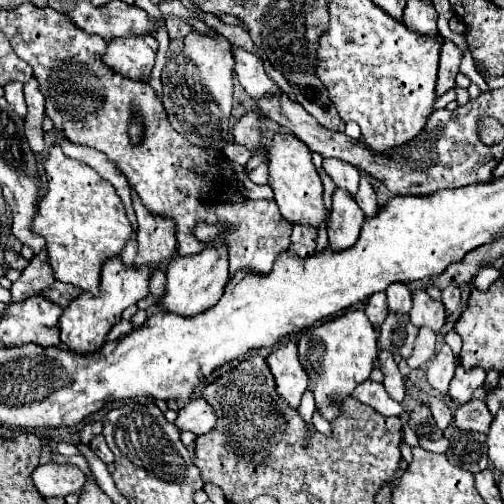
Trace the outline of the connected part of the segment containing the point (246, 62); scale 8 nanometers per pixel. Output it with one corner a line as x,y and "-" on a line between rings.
235,47
235,75
251,99
281,95
279,85
265,73
263,61
257,55
247,53
239,47

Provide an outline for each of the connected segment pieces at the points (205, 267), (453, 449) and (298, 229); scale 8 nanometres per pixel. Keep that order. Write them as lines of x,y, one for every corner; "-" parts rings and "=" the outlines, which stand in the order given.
197,223
193,227
193,235
197,241
205,245
203,251
195,255
175,255
171,257
167,265
167,285
165,285
165,297
159,303
165,311
177,313
177,315
197,315
209,307
215,305
217,299
221,299
223,289
229,281
227,271
227,243
225,237
231,233
229,223
215,225
215,223
=
455,431
449,435
447,459
451,463
461,463
463,469
477,473
487,469
487,443
485,433
=
293,223
293,233
291,233
289,249
305,259
305,257
315,253
315,245
317,245
317,229
311,227
311,225

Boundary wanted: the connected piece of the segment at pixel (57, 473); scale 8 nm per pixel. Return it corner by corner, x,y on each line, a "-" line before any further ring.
47,463
33,471
33,485
43,497
67,497
81,491
85,475
75,465

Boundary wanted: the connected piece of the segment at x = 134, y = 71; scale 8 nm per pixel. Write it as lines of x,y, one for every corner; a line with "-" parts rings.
129,35
121,39
111,39
101,59
111,69
117,69
117,73
125,77
133,77
133,81
147,81
155,63
155,53
157,53
155,49
157,49
157,41
151,35

